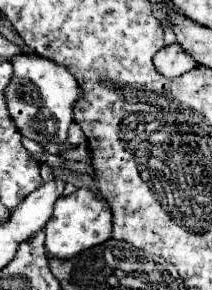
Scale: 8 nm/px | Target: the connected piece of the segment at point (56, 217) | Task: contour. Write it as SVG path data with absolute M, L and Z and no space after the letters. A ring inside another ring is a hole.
M79 188L69 196L61 196L55 204L55 212L45 226L45 248L51 256L61 256L63 260L69 256L77 256L85 248L103 244L111 238L111 208L105 198L89 188Z

